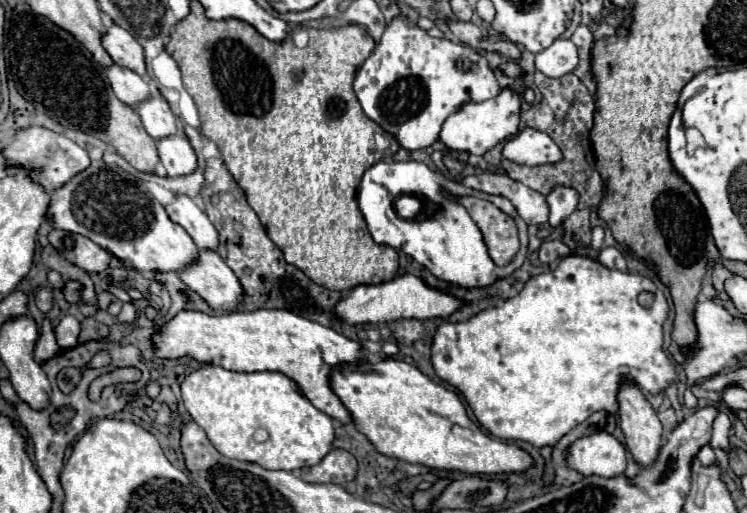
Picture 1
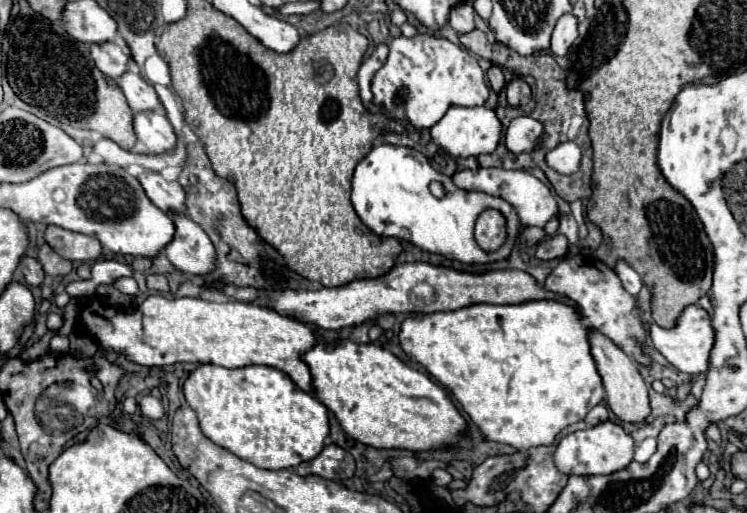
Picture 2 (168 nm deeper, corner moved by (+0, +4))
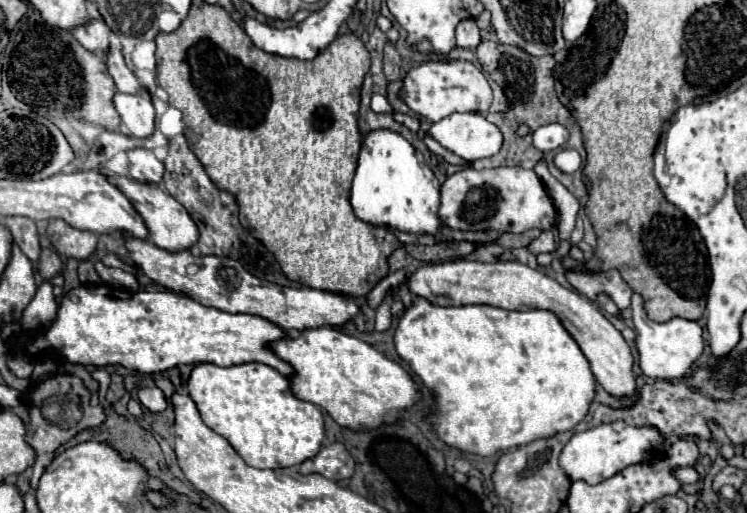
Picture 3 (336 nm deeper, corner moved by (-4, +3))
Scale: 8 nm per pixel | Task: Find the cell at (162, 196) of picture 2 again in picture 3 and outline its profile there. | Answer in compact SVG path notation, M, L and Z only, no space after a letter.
M129 149L125 151L129 159L129 175L137 181L153 181L161 183L163 177L163 163L153 155L151 149Z

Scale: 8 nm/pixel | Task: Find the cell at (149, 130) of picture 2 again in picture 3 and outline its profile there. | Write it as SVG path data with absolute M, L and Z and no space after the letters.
M115 91L113 105L121 115L120 130L132 137L149 137L153 133L153 105L147 95L127 95Z

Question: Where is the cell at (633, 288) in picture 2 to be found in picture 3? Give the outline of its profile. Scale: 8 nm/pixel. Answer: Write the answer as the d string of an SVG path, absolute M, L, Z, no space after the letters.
M633 295L631 309L633 309L633 323L635 323L635 345L639 351L639 367L643 375L651 379L681 379L683 375L687 375L691 365L699 359L705 347L703 331L699 323L681 317L675 317L667 323L655 323L647 317L643 309L643 299L639 295Z

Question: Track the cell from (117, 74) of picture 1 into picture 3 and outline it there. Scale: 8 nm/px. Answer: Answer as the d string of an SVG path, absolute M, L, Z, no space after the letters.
M91 19L87 25L77 25L71 29L73 37L93 53L105 53L109 47L109 29L101 19Z

